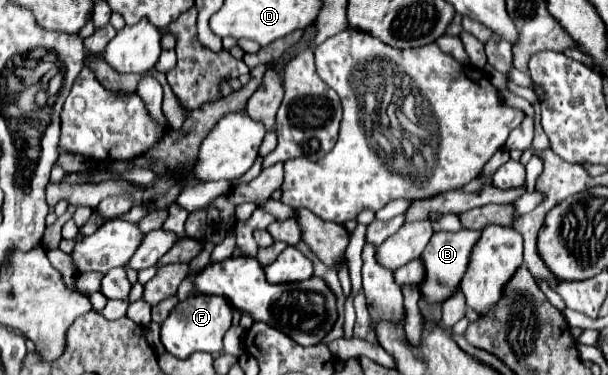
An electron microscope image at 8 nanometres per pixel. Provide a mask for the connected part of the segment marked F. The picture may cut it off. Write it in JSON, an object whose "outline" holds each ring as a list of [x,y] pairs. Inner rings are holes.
{"outline":[[[189,295],[185,301],[177,303],[169,319],[161,325],[161,343],[171,355],[177,355],[177,359],[187,359],[193,351],[215,355],[223,349],[223,335],[231,327],[231,315],[233,309],[229,301],[219,295]]]}

